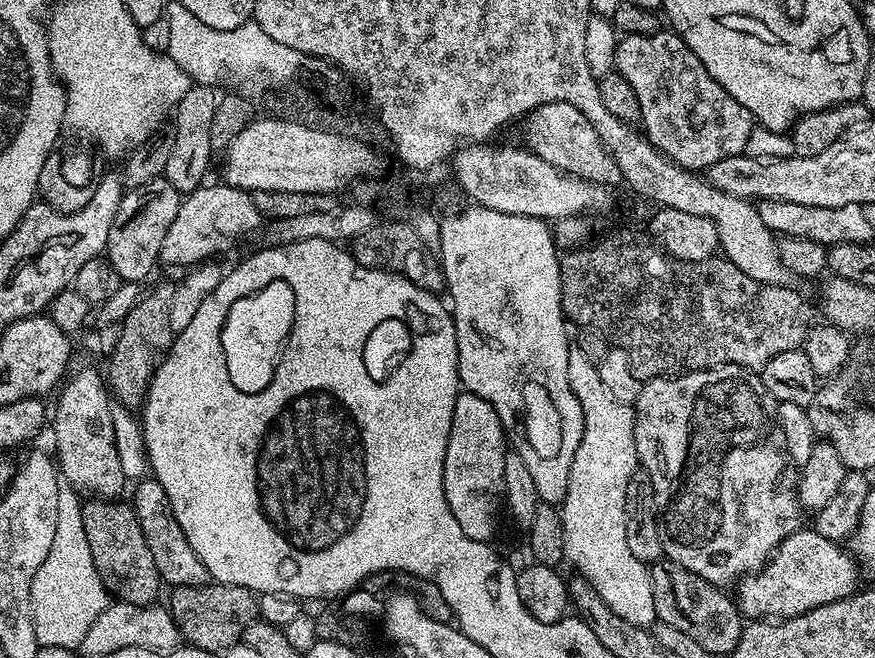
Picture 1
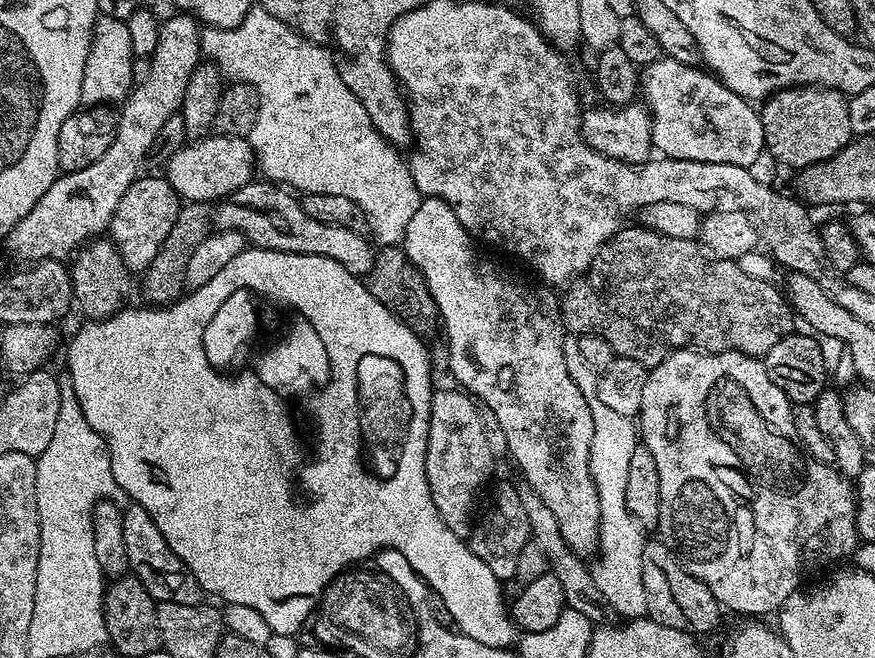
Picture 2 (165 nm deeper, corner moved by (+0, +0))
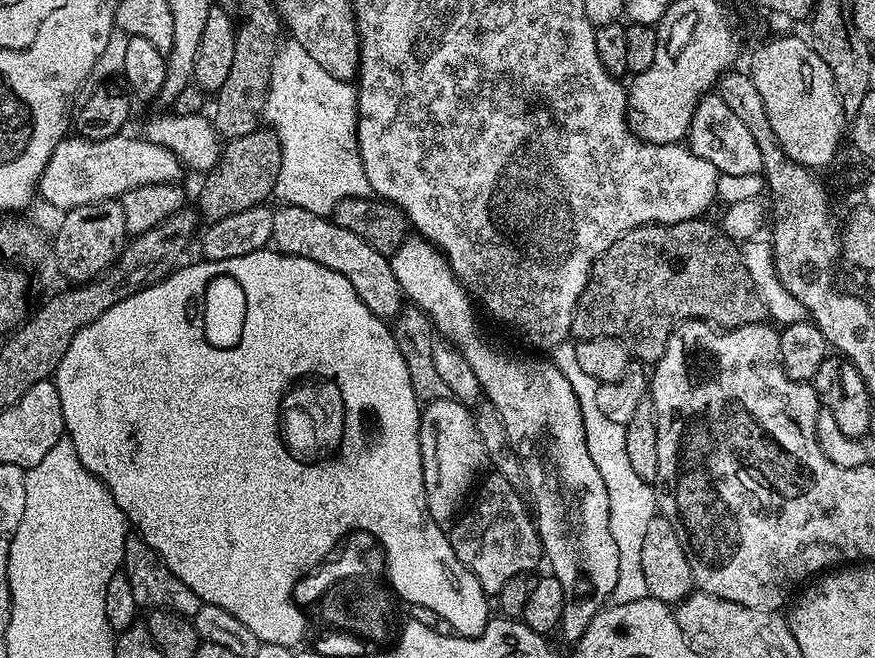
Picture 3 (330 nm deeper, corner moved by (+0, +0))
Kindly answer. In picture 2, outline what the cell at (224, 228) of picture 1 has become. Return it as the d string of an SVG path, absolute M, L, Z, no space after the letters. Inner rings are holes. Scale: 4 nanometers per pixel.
M256 178L252 183L231 192L211 209L212 223L219 230L240 232L251 247L334 258L334 262L346 266L350 274L367 277L376 257L373 241L367 235L354 234L354 230L317 222L310 218L310 214L306 214L303 203L295 198L297 199L287 187L264 178Z

